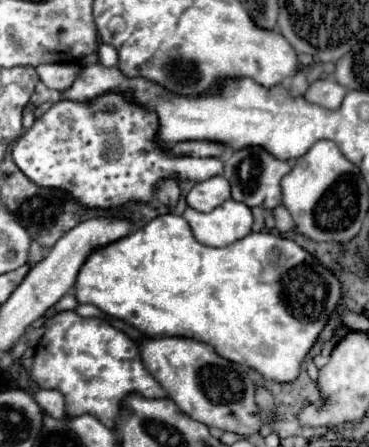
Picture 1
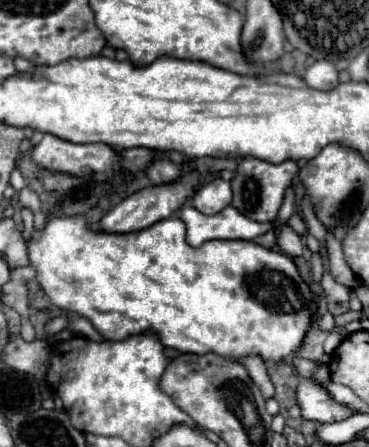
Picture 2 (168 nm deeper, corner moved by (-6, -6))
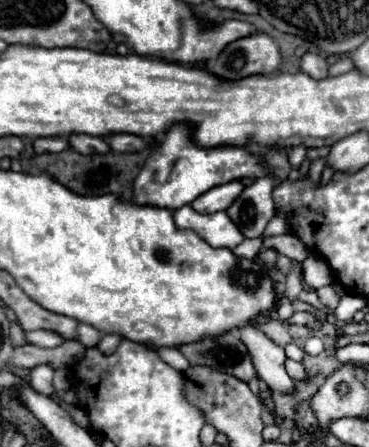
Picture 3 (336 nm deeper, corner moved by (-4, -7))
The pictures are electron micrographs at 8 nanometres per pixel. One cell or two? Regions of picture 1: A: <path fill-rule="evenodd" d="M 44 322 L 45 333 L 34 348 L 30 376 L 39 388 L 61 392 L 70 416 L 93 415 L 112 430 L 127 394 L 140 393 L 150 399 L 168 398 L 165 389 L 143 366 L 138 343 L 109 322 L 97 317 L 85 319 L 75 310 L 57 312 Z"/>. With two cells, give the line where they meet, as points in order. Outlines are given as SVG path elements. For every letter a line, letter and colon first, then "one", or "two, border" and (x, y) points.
A: one

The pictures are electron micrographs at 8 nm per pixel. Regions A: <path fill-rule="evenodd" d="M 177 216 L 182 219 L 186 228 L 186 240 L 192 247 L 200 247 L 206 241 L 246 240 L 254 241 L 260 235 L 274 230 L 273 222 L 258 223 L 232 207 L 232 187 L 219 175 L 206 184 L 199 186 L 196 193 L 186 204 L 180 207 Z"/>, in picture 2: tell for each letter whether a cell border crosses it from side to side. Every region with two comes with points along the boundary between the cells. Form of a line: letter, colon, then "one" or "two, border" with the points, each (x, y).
A: two, border (189, 201), (205, 214), (217, 213), (225, 206), (231, 204)

